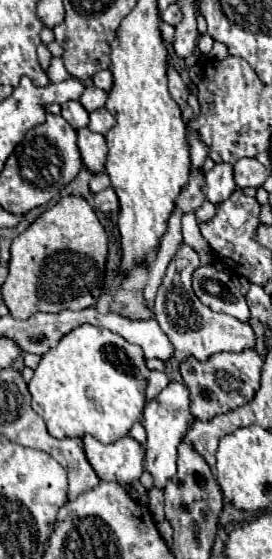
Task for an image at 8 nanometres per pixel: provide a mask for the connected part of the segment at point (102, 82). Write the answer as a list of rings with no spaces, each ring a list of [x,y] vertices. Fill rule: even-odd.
[[[110,70],[96,72],[96,74],[92,76],[92,80],[94,80],[94,84],[96,84],[98,88],[102,88],[102,90],[106,90],[106,92],[112,88],[112,82],[114,82],[114,78],[112,78],[112,72],[110,72]]]

